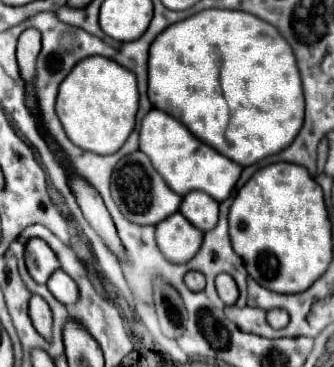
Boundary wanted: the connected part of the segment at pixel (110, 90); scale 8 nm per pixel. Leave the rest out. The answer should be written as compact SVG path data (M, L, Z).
M86 57L60 83L56 115L68 139L84 151L110 155L118 151L134 129L138 111L138 89L132 71L108 57Z

